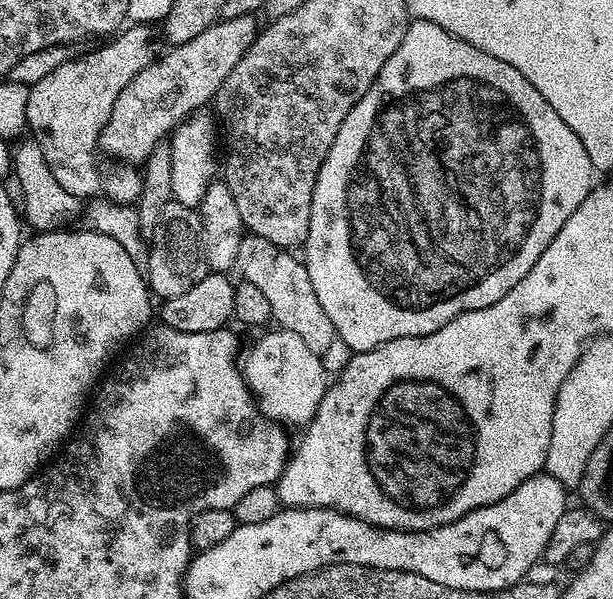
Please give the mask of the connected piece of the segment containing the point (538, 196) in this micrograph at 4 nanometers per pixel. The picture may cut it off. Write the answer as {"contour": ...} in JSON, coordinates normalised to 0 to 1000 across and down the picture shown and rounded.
{"contour":[[[674,32],[664,55],[657,55],[657,68],[651,68],[651,82],[631,95],[628,112],[618,115],[605,149],[599,149],[566,195],[560,195],[507,322],[507,369],[494,407],[494,437],[501,462],[507,462],[514,496],[520,496],[520,509],[527,509],[527,523],[540,529],[548,564],[563,569],[574,583],[604,586],[651,563],[710,556],[760,518],[794,516],[794,509],[808,509],[808,503],[832,486],[850,461],[866,456],[866,442],[886,429],[889,409],[905,402],[931,356],[951,342],[971,311],[967,292],[971,280],[964,275],[964,262],[958,262],[958,249],[951,249],[951,235],[938,229],[918,195],[892,175],[892,162],[886,162],[886,155],[879,155],[879,149],[873,149],[840,109],[827,109],[827,102],[814,102],[814,95],[775,82],[775,75],[744,65],[703,35]]]}

